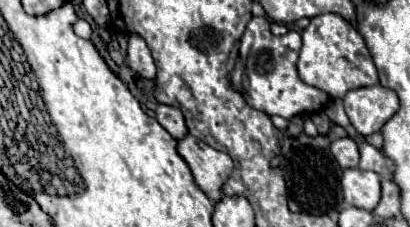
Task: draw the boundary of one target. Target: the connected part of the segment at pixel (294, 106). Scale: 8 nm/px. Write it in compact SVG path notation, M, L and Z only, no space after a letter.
M252 17L240 45L240 59L244 61L242 75L242 95L250 107L264 111L268 115L280 115L284 119L292 119L298 113L314 113L324 109L328 103L328 95L312 85L306 85L296 71L296 61L300 53L300 35L296 31L288 31L282 37L270 33L270 23L266 17Z

